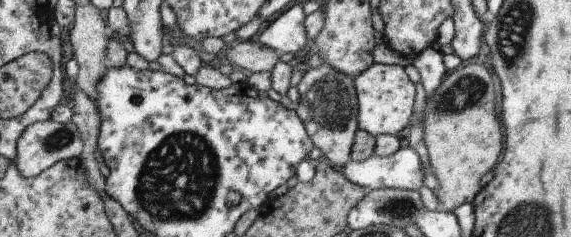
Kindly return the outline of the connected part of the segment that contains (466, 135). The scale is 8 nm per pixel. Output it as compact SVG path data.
M480 63L460 66L446 74L440 86L424 100L424 118L422 118L422 140L429 156L432 174L438 182L435 189L438 209L450 213L460 204L471 203L478 194L480 178L496 164L500 154L500 124L494 116L494 92L498 88L498 80Z

